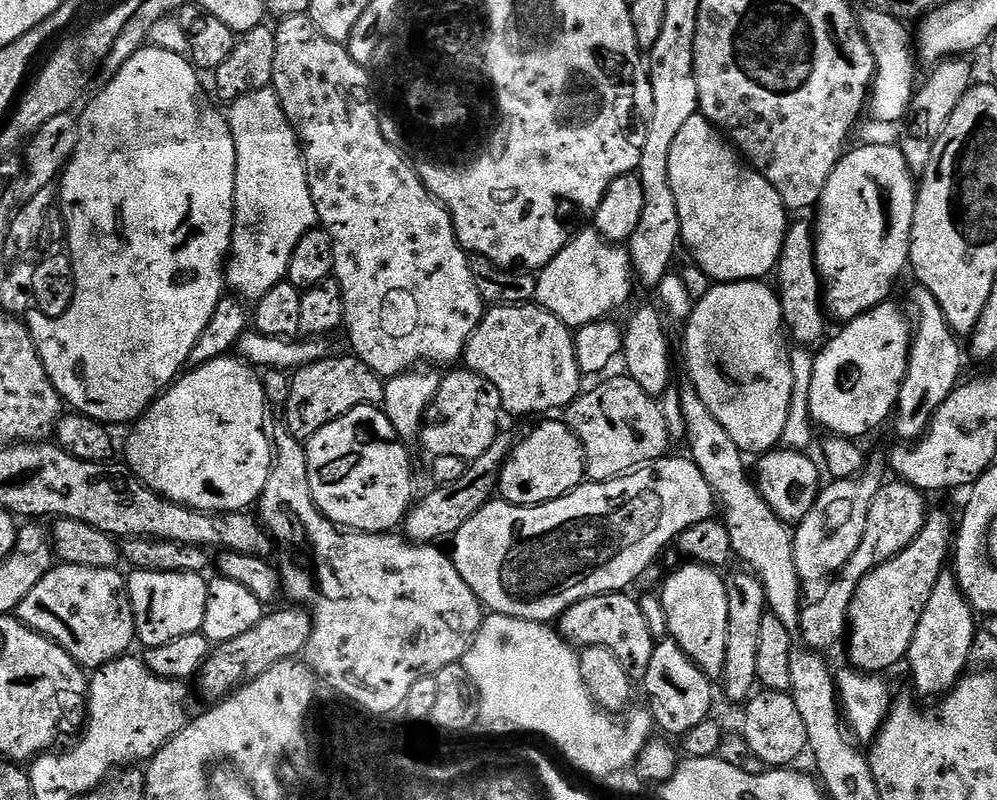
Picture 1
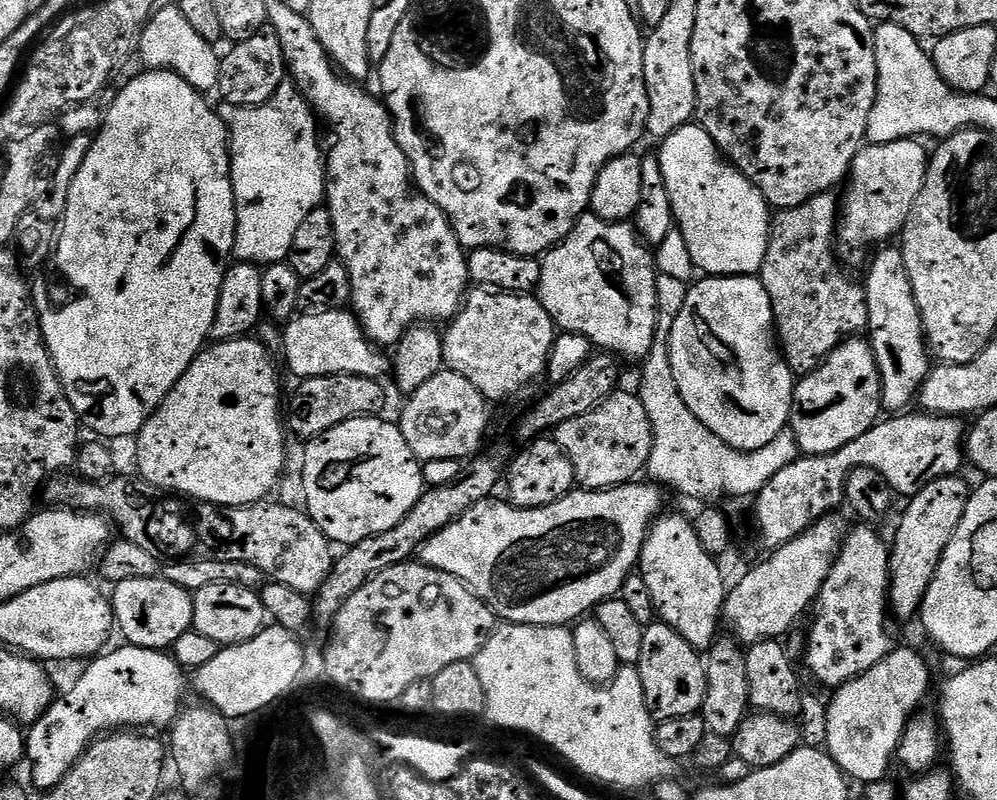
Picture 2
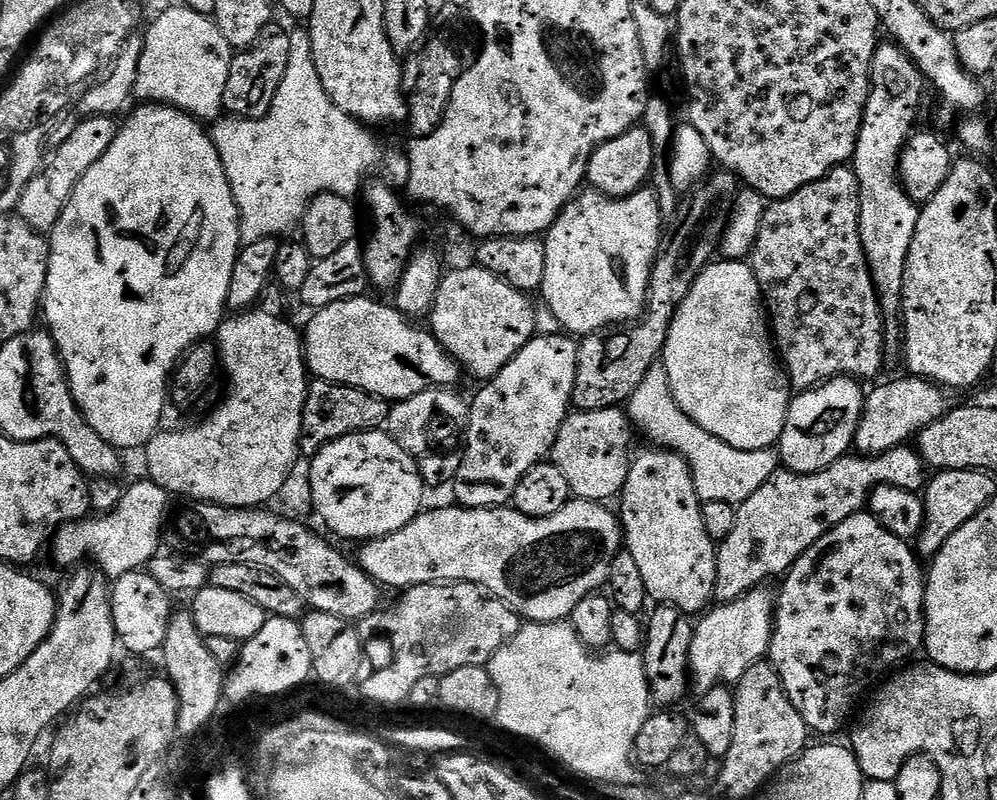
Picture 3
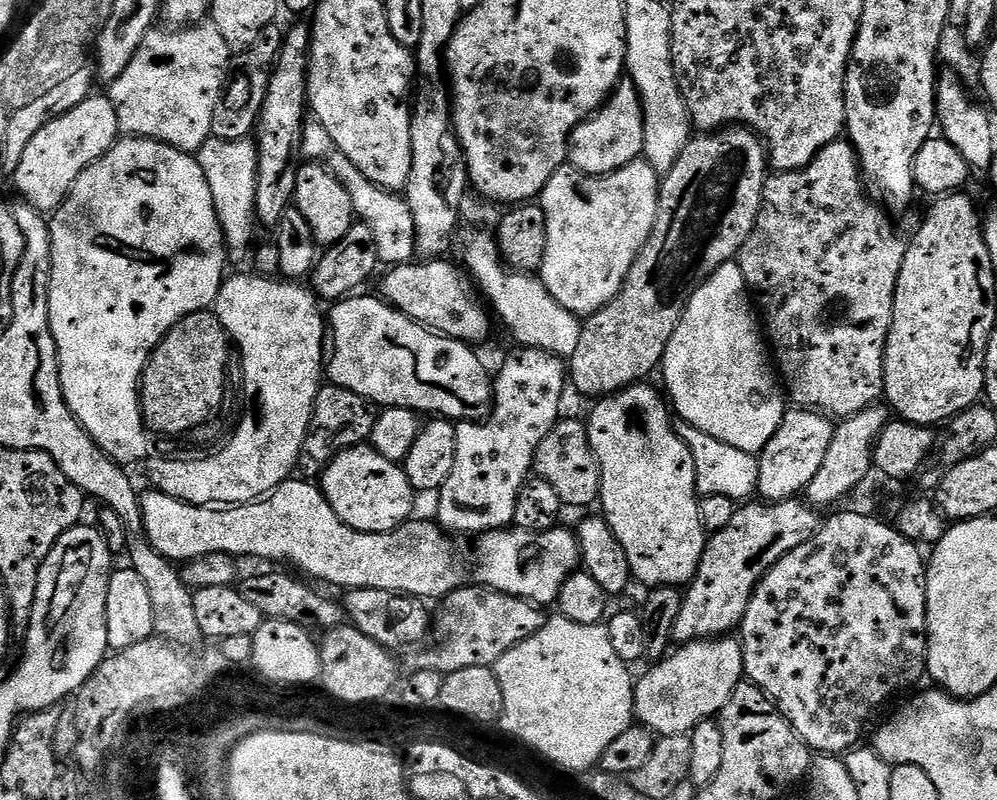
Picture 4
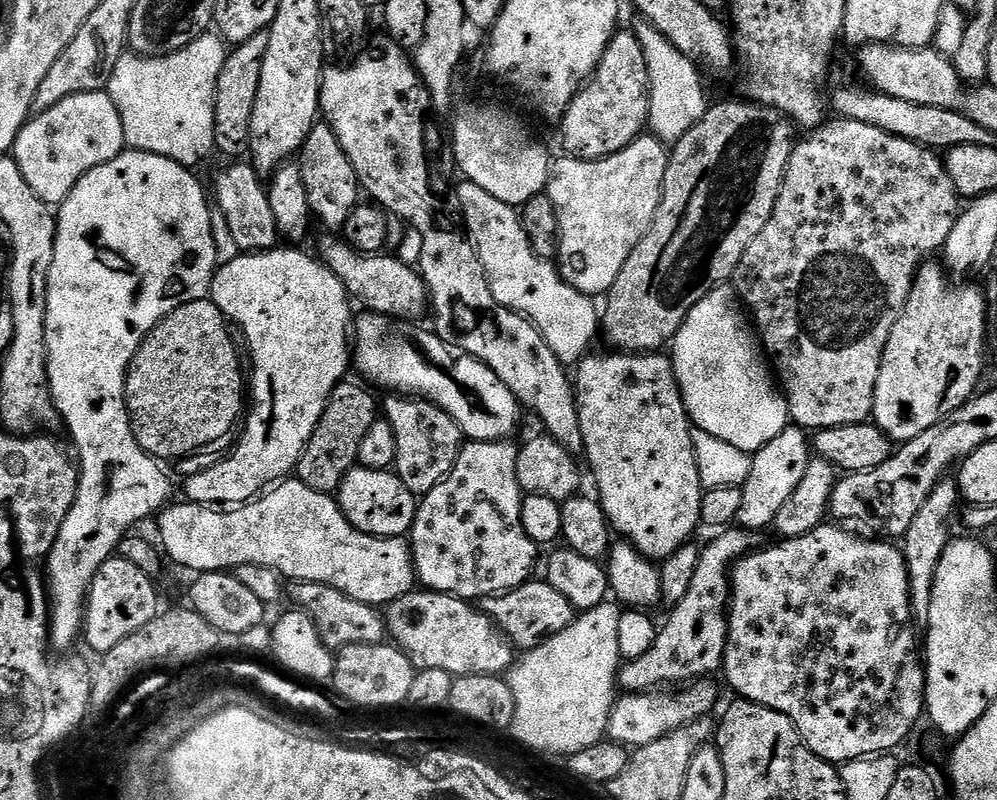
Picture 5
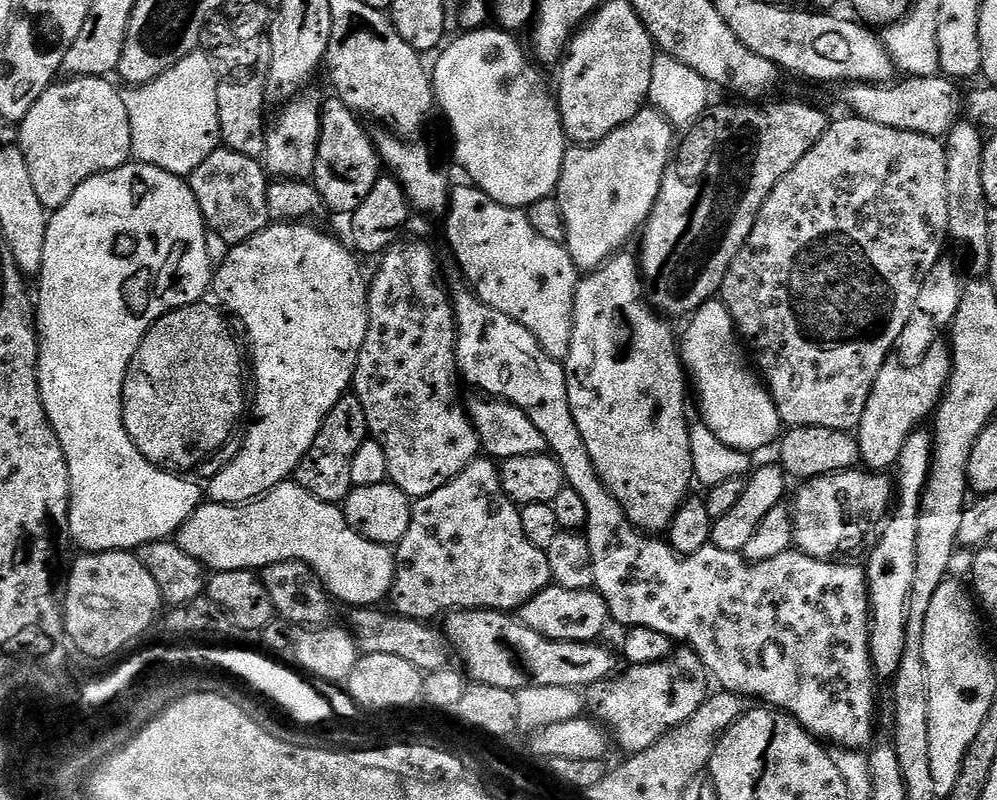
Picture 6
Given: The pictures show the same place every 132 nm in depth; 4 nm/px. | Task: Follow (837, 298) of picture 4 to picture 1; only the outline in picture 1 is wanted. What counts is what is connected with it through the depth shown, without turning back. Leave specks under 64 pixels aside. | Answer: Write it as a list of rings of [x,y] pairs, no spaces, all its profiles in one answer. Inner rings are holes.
[[[804,218],[797,222],[789,223],[788,232],[784,235],[780,261],[774,269],[776,276],[775,291],[780,298],[782,314],[784,315],[784,327],[787,335],[792,336],[800,346],[819,345],[825,339],[824,320],[826,313],[822,303],[822,289],[820,276],[816,272],[816,237],[811,223]],[[824,336],[824,337],[823,337]],[[821,339],[821,340],[820,340]],[[820,340],[820,341],[819,341]]]

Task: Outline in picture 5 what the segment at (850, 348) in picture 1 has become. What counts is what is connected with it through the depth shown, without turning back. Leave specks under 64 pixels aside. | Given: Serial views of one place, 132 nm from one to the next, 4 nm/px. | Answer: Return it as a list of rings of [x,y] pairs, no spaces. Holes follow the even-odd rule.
[[[789,426],[782,434],[778,434],[778,438],[774,438],[774,442],[762,446],[762,450],[758,450],[752,456],[750,478],[746,478],[746,482],[742,485],[744,493],[742,494],[742,510],[738,510],[739,527],[749,530],[761,530],[760,528],[766,527],[767,524],[769,527],[775,521],[778,510],[786,506],[786,498],[790,498],[790,494],[798,490],[798,482],[802,482],[802,474],[806,474],[806,466],[814,458],[809,437],[807,440],[804,436],[807,436],[805,429]]]

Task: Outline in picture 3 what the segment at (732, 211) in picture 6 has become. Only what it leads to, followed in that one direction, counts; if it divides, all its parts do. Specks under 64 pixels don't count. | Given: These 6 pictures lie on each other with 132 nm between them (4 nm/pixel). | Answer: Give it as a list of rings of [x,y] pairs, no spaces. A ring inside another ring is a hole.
[[[716,170],[687,193],[676,212],[672,229],[667,229],[656,261],[652,264],[648,302],[643,316],[615,330],[601,330],[579,341],[578,370],[574,382],[572,408],[581,412],[615,408],[623,405],[638,390],[638,382],[646,378],[646,370],[661,359],[668,331],[686,294],[705,268],[713,263],[726,217],[738,195],[737,177]]]

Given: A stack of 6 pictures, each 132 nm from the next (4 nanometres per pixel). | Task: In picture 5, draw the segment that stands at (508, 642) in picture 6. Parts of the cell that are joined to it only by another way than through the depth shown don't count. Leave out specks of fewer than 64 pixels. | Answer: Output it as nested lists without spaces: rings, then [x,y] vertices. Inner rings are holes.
[[[413,590],[405,596],[399,596],[386,608],[388,631],[395,643],[412,659],[412,665],[417,670],[429,668],[449,672],[454,678],[470,674],[486,674],[500,676],[513,667],[512,652],[514,645],[503,632],[497,628],[475,603],[461,600],[450,592],[434,592],[431,590]]]

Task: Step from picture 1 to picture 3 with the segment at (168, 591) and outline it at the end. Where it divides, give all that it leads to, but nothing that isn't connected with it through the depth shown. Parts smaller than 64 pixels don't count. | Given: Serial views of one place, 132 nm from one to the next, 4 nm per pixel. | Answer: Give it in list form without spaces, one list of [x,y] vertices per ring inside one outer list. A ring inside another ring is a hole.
[[[147,570],[127,572],[111,585],[112,621],[116,627],[116,639],[128,652],[144,656],[147,652],[159,653],[167,634],[168,623],[174,613],[173,597],[158,582],[154,582]]]

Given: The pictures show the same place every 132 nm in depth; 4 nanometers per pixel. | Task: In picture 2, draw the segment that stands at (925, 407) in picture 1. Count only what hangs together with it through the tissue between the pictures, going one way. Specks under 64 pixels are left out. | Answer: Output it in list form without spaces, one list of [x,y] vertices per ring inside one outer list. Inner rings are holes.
[[[884,246],[872,260],[868,268],[868,280],[863,281],[866,302],[868,303],[867,339],[876,355],[878,370],[880,371],[880,403],[883,411],[888,414],[900,414],[911,409],[914,401],[920,395],[920,388],[926,382],[934,364],[930,359],[928,341],[924,335],[922,314],[918,310],[918,302],[914,298],[914,286],[910,286],[910,274],[906,270],[906,258],[899,247]]]

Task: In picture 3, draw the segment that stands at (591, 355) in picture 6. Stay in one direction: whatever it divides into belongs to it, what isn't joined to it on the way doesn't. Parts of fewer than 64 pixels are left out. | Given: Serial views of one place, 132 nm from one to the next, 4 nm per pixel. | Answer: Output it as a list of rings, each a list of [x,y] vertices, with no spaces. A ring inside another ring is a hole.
[[[655,446],[649,452],[635,453],[628,477],[621,490],[618,503],[618,515],[622,529],[622,540],[626,550],[634,556],[642,580],[645,582],[647,595],[657,605],[677,608],[685,614],[700,614],[713,603],[716,594],[716,550],[717,541],[706,534],[706,522],[702,522],[702,501],[696,497],[694,478],[690,466],[671,450]]]

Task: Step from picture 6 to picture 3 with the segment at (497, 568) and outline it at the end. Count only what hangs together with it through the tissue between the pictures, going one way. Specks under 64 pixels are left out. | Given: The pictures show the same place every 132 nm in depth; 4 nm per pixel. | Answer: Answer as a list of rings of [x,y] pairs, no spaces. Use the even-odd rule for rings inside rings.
[[[537,334],[532,337],[502,370],[494,378],[490,378],[479,385],[480,389],[476,392],[476,397],[471,397],[470,407],[468,410],[468,426],[466,429],[466,441],[468,445],[462,448],[462,466],[458,466],[456,479],[450,485],[450,491],[456,495],[455,503],[462,508],[502,508],[511,501],[514,490],[518,490],[518,482],[527,474],[528,471],[536,464],[543,464],[549,459],[554,442],[558,438],[558,430],[562,426],[564,419],[572,408],[572,395],[574,394],[574,382],[576,381],[576,371],[578,370],[578,350],[579,343],[568,334]]]

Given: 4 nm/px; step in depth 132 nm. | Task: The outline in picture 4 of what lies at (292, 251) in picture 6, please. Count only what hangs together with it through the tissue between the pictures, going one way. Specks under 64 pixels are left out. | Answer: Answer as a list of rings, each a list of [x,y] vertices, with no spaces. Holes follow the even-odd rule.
[[[229,275],[225,279],[214,311],[235,347],[236,344],[240,347],[240,356],[244,359],[244,384],[252,395],[252,413],[237,426],[232,441],[217,456],[208,456],[205,460],[151,461],[156,471],[151,487],[187,504],[251,504],[275,492],[297,471],[300,451],[312,424],[312,409],[316,407],[316,399],[326,376],[326,316],[323,311],[320,313],[322,304],[316,293],[311,287],[287,278],[249,275]]]

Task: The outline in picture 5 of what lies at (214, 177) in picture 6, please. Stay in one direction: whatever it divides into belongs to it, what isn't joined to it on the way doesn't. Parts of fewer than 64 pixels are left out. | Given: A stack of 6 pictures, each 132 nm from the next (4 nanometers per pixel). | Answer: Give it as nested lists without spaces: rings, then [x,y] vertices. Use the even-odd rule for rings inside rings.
[[[236,162],[233,163],[236,164],[234,166],[230,166],[228,167],[226,170],[222,171],[217,180],[216,180],[216,196],[215,196],[215,192],[214,192],[214,198],[216,201],[216,198],[220,204],[220,208],[222,210],[222,214],[225,218],[224,224],[225,227],[228,227],[228,229],[231,232],[231,238],[232,238],[232,244],[235,247],[239,247],[237,248],[241,253],[247,254],[249,252],[262,252],[262,251],[268,251],[271,248],[275,248],[277,247],[277,244],[279,243],[280,240],[280,235],[279,232],[277,230],[277,223],[274,222],[274,212],[270,207],[270,202],[269,202],[269,196],[268,196],[268,192],[267,192],[267,187],[265,186],[263,177],[261,177],[260,175],[258,175],[258,173],[256,172],[255,168],[253,168],[249,163],[246,162]]]

